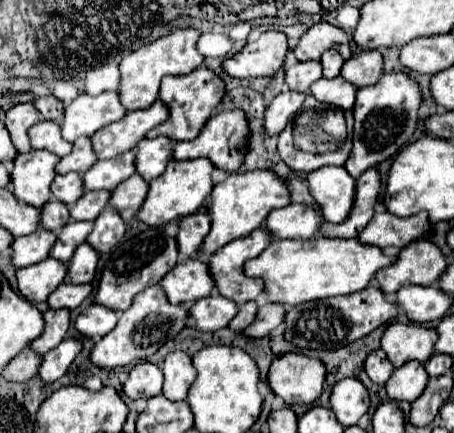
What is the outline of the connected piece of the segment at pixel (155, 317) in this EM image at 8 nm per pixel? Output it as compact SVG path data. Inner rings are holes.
M160 285L148 287L146 291L140 291L134 297L130 309L122 313L116 327L94 345L94 349L90 351L90 361L100 369L114 369L114 367L126 367L134 359L148 359L168 339L176 337L184 329L186 319L188 315L184 305L166 303L166 295L162 295Z

